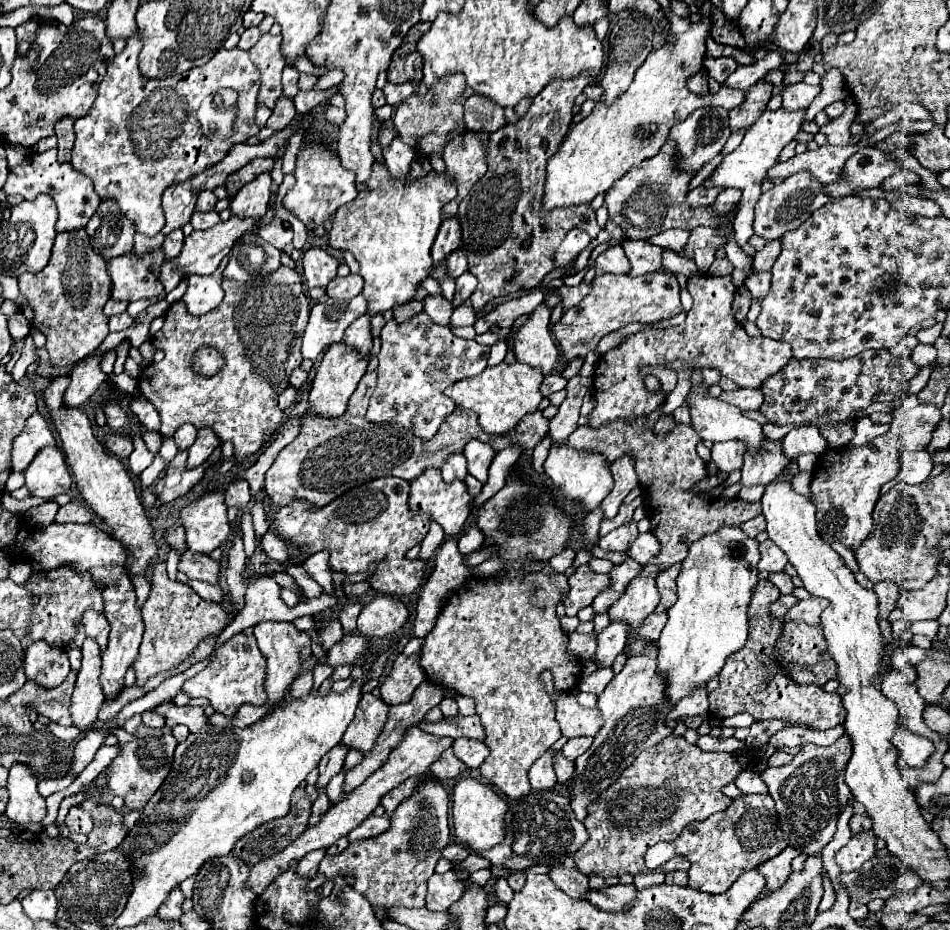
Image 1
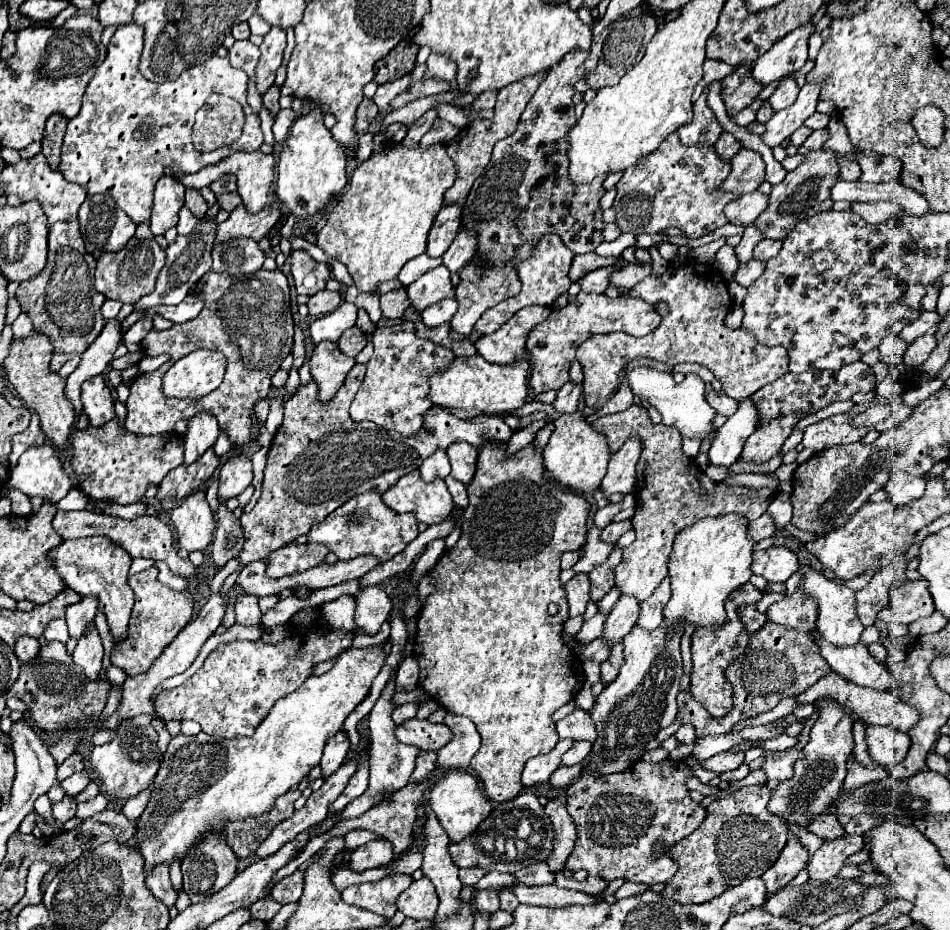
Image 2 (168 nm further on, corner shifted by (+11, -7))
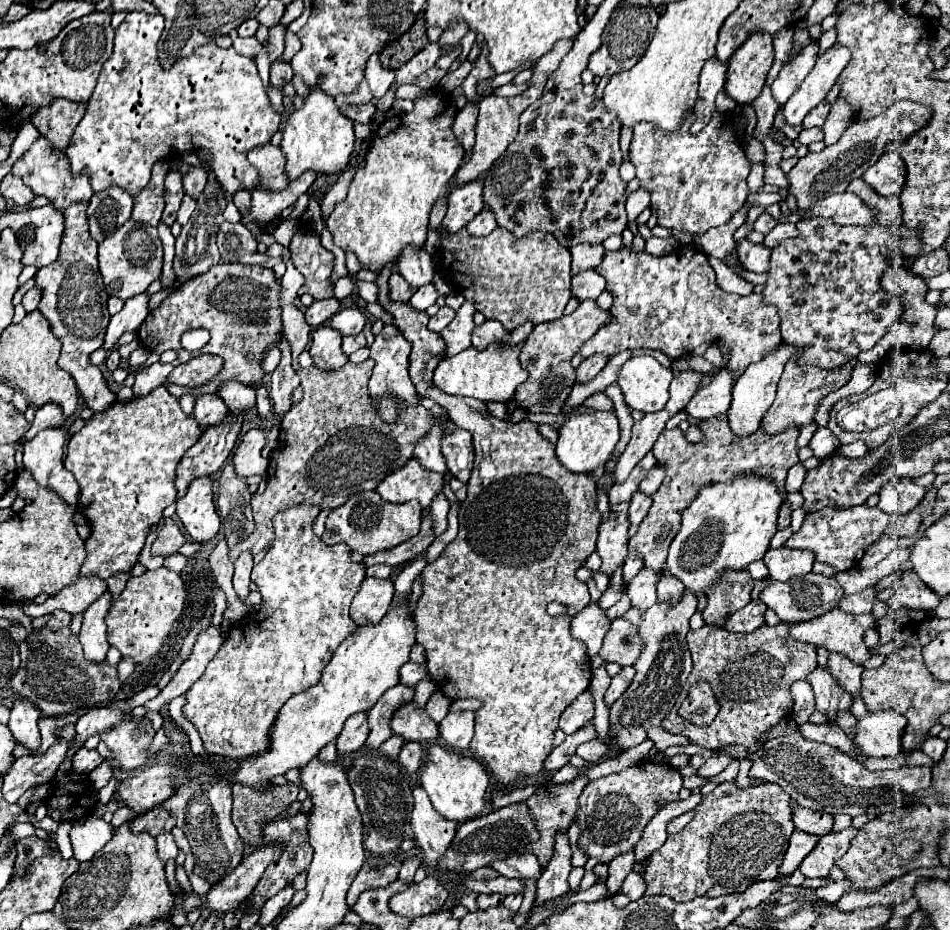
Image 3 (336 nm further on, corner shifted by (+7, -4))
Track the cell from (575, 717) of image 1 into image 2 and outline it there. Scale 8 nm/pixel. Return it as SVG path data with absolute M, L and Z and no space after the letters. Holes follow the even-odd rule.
M574 709L570 715L560 719L556 723L556 731L560 739L582 739L582 741L594 741L596 739L596 729L592 725L590 713L582 709Z

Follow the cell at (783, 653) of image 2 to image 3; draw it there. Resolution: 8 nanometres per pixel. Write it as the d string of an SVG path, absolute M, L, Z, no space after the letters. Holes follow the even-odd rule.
M784 622L778 626L764 624L750 634L728 634L726 630L706 624L706 628L690 630L686 640L692 652L694 668L680 692L680 698L688 694L688 688L694 682L706 680L720 704L720 712L708 728L698 728L678 716L682 702L678 700L670 714L662 720L662 728L670 734L686 736L692 744L702 748L742 744L750 754L760 750L766 742L768 730L778 724L776 720L788 718L792 714L790 686L796 680L804 680L818 666L816 646L792 642L792 638L788 638L788 624Z

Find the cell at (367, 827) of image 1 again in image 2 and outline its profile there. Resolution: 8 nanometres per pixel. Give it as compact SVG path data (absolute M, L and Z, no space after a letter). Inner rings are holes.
M374 839L366 845L356 847L350 851L350 869L354 871L364 871L364 869L374 869L380 865L386 865L394 857L392 853L392 843L388 839Z

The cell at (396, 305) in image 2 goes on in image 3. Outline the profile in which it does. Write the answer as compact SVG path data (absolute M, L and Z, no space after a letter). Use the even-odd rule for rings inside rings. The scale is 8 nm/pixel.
M394 272L390 276L390 298L392 300L396 300L396 302L408 302L414 292L416 292L416 288L410 286L408 282L404 282L404 278L398 272Z

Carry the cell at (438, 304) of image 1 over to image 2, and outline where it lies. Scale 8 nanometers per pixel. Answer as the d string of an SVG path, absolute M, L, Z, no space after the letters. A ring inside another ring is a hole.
M436 267L428 271L426 275L410 283L406 291L408 291L412 307L420 313L440 299L455 297L455 289L450 283L450 273L444 267Z

